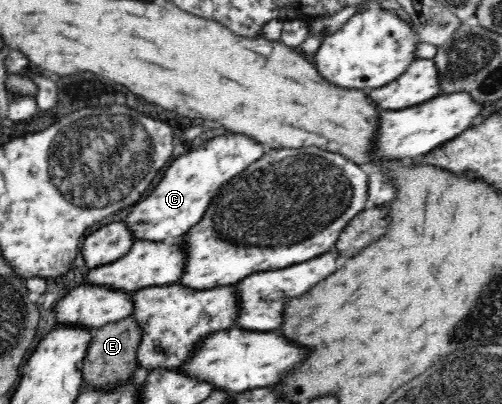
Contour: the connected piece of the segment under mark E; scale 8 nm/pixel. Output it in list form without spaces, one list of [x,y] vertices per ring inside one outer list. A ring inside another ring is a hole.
[[[126,316],[116,323],[108,323],[93,332],[92,341],[84,359],[83,378],[94,388],[113,386],[116,382],[123,382],[135,373],[138,362],[137,353],[140,341],[144,335],[144,328],[138,325],[136,318]]]

